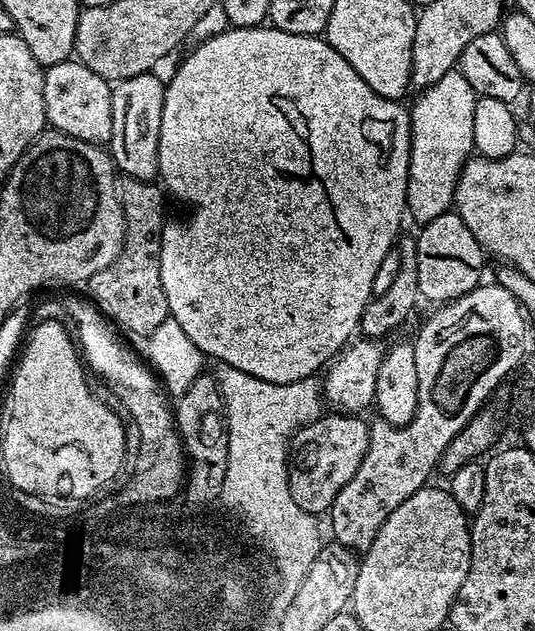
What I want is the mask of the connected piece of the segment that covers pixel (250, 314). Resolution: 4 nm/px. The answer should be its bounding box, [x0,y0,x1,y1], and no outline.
[158,24,410,384]

